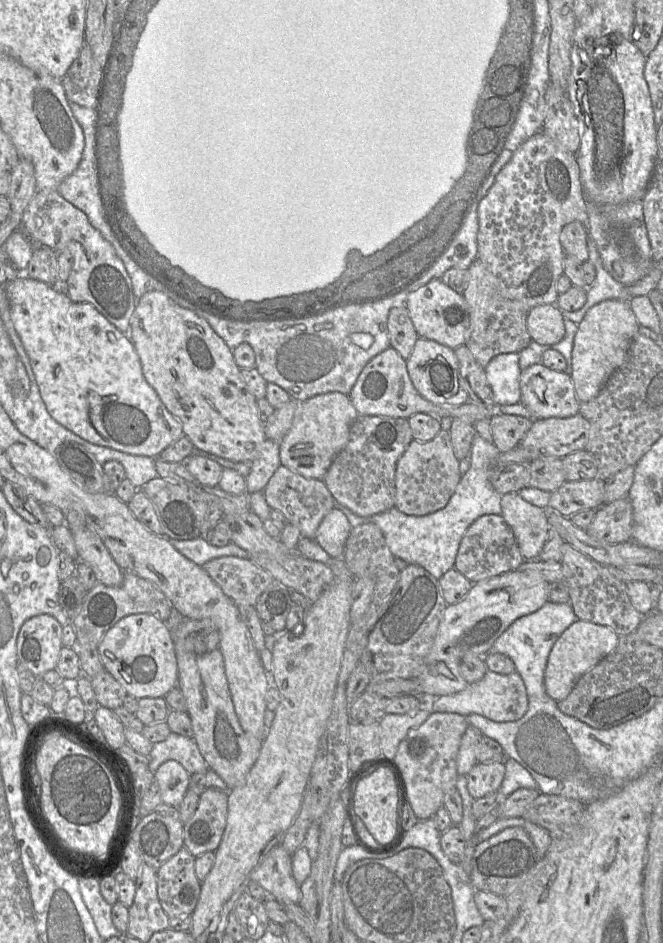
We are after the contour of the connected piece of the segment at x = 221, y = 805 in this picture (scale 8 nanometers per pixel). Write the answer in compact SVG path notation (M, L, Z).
M207 788L195 812L184 823L184 847L194 857L218 848L226 827L228 791Z

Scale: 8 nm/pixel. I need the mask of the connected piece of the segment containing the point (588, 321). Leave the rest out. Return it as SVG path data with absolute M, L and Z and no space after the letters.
M609 299L592 306L577 324L572 350L571 378L580 403L596 397L609 377L628 359L631 343L640 325L629 301Z

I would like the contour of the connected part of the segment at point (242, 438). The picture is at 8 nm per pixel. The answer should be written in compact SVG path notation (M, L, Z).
M150 291L137 300L135 310L130 318L128 336L138 354L145 380L156 391L168 411L179 419L184 435L192 442L195 450L219 456L232 462L253 461L257 457L261 444L267 439L264 422L258 417L257 399L250 393L242 379L240 368L235 363L232 349L216 334L207 321L196 316L192 311L175 304L164 292Z

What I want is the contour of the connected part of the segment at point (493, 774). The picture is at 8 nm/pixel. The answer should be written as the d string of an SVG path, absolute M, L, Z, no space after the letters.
M477 763L466 775L467 788L474 800L498 792L505 776L505 763Z

